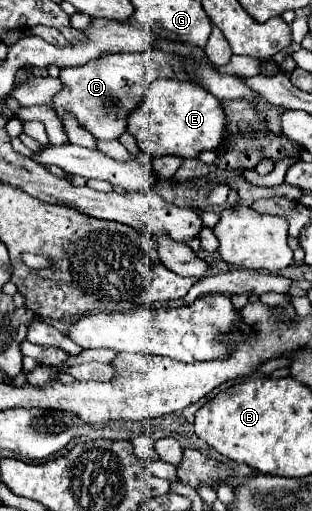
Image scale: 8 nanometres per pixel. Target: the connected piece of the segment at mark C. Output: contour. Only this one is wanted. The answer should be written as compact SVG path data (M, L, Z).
M157 49L143 53L115 53L103 55L99 59L89 61L81 67L61 69L63 89L53 97L51 107L59 119L71 115L83 129L93 133L101 141L119 139L121 133L127 131L129 115L141 105L145 99L145 91L155 79L189 79L183 71L183 61L179 55L163 53Z

